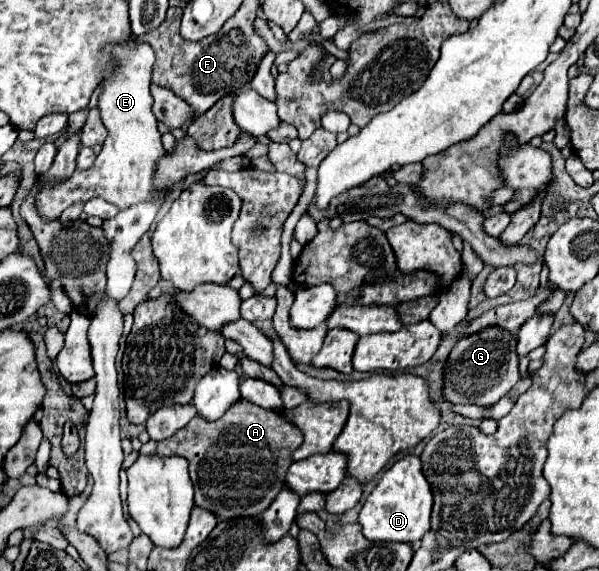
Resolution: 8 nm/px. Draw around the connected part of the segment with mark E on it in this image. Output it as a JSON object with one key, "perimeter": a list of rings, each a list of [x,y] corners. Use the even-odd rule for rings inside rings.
{"perimeter":[[[131,36],[127,42],[105,46],[103,52],[111,60],[109,68],[101,74],[101,94],[97,104],[101,120],[107,128],[103,150],[91,168],[77,170],[67,178],[45,182],[41,186],[35,196],[35,208],[43,220],[57,220],[65,208],[85,204],[91,198],[103,198],[119,210],[153,198],[151,180],[155,158],[159,160],[159,156],[165,156],[161,134],[157,130],[157,118],[151,110],[153,96],[149,92],[155,62],[153,48],[147,46],[147,42],[135,42],[135,36]]]}

